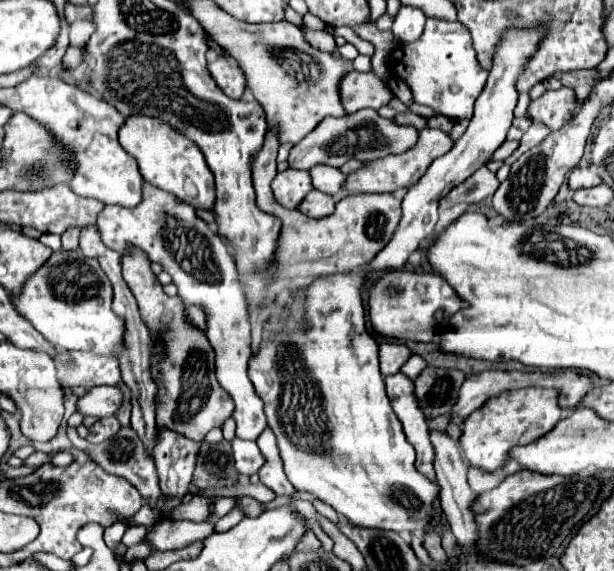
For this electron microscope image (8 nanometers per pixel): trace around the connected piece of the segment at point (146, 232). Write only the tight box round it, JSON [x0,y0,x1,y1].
[97,179,267,441]

